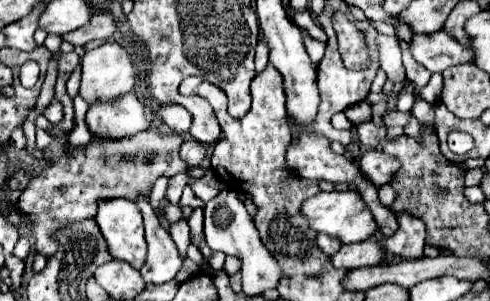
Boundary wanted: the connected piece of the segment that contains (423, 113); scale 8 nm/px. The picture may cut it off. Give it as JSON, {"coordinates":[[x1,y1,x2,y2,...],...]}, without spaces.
{"coordinates":[[416,100,414,108,412,108,412,114,418,118,418,122,420,122,422,126,434,128,434,106,432,106,432,104,426,102,426,106,424,106,422,100]]}

